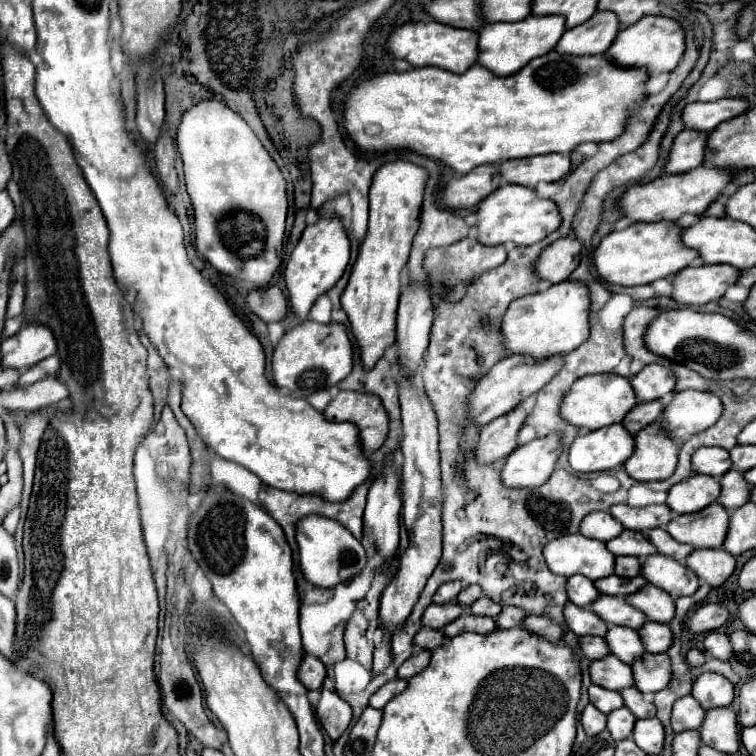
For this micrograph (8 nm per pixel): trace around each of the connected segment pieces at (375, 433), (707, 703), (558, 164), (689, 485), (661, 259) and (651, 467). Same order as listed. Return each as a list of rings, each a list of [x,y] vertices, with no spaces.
[[[339,391],[331,405],[323,411],[327,421],[351,421],[359,429],[359,443],[365,455],[377,451],[389,431],[389,417],[381,405],[381,399],[371,393]]]
[[[701,673],[693,683],[691,695],[705,711],[727,707],[733,701],[733,683],[719,673]]]
[[[549,153],[539,157],[503,161],[499,165],[499,175],[503,177],[503,181],[507,179],[507,183],[535,187],[539,181],[547,181],[547,183],[561,181],[569,173],[569,167],[571,161],[567,155]]]
[[[691,475],[689,479],[673,485],[669,489],[667,505],[671,507],[673,513],[685,515],[685,513],[695,513],[709,503],[713,503],[719,495],[719,481],[711,475]]]
[[[671,221],[661,223],[633,223],[623,231],[613,231],[601,239],[593,253],[597,273],[613,285],[647,285],[657,279],[668,278],[697,259],[697,251],[681,245],[681,227]]]
[[[655,421],[635,435],[635,453],[623,467],[635,481],[667,479],[675,471],[679,445],[679,441],[667,439],[661,421]]]

